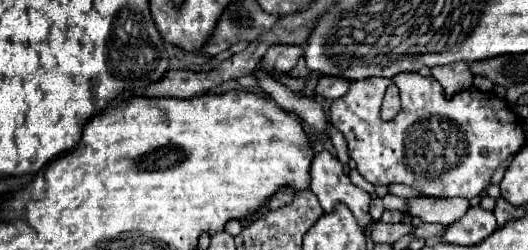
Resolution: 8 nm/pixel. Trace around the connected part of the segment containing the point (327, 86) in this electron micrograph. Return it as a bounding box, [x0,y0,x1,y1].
[316,76,350,100]

